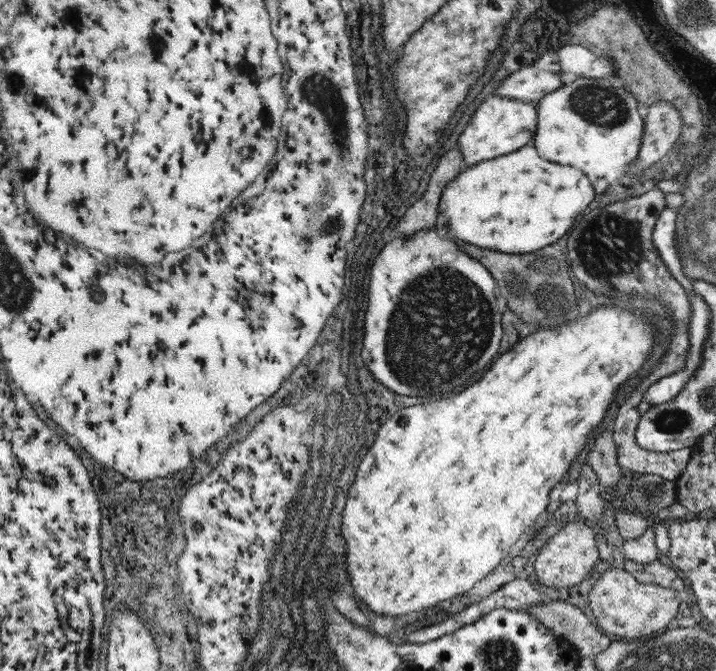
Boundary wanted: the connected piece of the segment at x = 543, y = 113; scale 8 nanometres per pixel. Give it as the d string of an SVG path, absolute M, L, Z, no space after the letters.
M615 76L609 80L577 78L571 84L563 84L553 94L547 94L535 106L539 124L531 144L543 158L583 170L587 178L605 178L611 186L615 186L617 180L629 172L629 164L639 158L647 128L645 112L637 98L623 88Z

